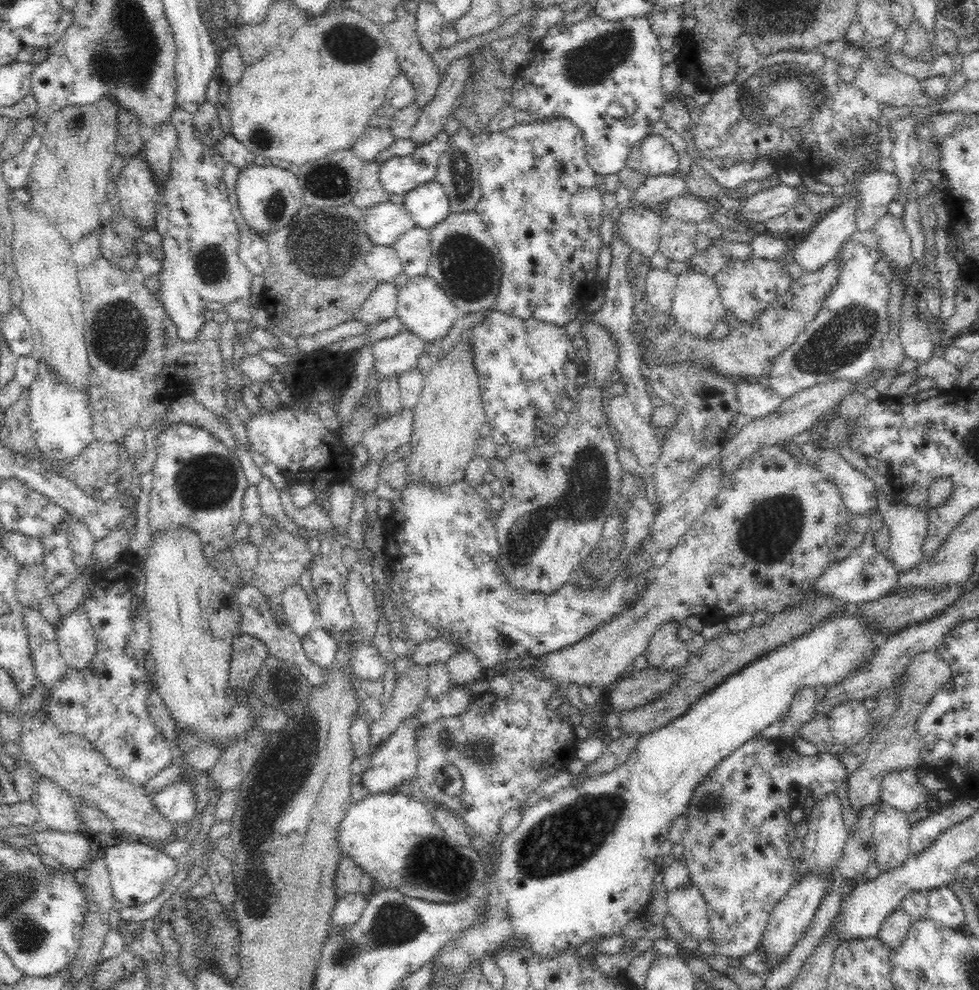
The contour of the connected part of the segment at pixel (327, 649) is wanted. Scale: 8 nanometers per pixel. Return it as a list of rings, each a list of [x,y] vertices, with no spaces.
[[[318,626],[309,632],[307,637],[301,638],[305,655],[323,669],[328,668],[338,653],[337,636]]]

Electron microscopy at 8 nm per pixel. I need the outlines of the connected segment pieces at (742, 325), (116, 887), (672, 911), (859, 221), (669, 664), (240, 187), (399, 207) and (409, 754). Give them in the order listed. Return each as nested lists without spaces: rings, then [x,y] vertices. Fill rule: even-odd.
[[[632,252],[627,262],[627,277],[631,287],[633,288],[633,297],[635,298],[634,312],[641,321],[642,327],[644,327],[644,335],[650,339],[651,349],[641,349],[641,356],[643,356],[643,362],[649,364],[650,361],[654,361],[654,364],[670,364],[685,363],[692,359],[692,361],[700,361],[700,365],[712,369],[715,373],[720,373],[722,376],[726,376],[732,380],[738,379],[756,379],[764,380],[770,374],[772,370],[772,364],[774,364],[774,358],[780,354],[783,350],[786,350],[790,344],[796,340],[796,337],[807,327],[807,324],[817,315],[819,308],[822,306],[823,300],[830,292],[830,289],[834,286],[834,283],[838,280],[839,266],[837,260],[834,258],[827,262],[822,268],[812,272],[804,272],[799,278],[794,280],[788,292],[782,293],[777,296],[777,299],[769,304],[761,313],[758,313],[757,317],[754,317],[750,322],[742,321],[733,324],[730,334],[723,339],[709,340],[706,338],[700,338],[694,336],[690,331],[686,331],[678,327],[676,319],[672,314],[664,314],[658,312],[645,296],[646,288],[646,276],[649,270],[652,270],[652,264],[649,258],[642,256],[638,252]]]
[[[122,841],[113,847],[106,847],[105,850],[111,868],[114,899],[120,902],[122,907],[139,906],[154,900],[164,890],[164,884],[168,884],[168,880],[172,880],[172,876],[178,872],[179,858],[166,855],[157,846]]]
[[[684,884],[667,892],[668,914],[679,923],[681,929],[701,943],[709,939],[709,911],[703,893],[696,884]]]
[[[873,171],[866,174],[857,184],[855,227],[858,231],[873,230],[876,221],[887,214],[888,204],[899,191],[898,176],[895,173]]]
[[[666,620],[652,634],[644,654],[650,668],[660,671],[684,668],[689,659],[689,643],[678,638],[680,622]]]
[[[252,164],[241,168],[235,187],[239,209],[246,224],[263,237],[288,226],[294,215],[305,206],[303,190],[297,175],[274,165]]]
[[[380,202],[367,208],[365,221],[370,240],[380,246],[392,247],[407,230],[415,227],[402,202]]]
[[[412,716],[402,724],[380,745],[374,748],[374,752],[370,754],[369,760],[366,762],[366,768],[362,773],[361,785],[363,785],[369,794],[390,793],[399,790],[402,784],[406,784],[417,773],[419,761],[418,749],[415,743],[417,728],[422,726],[422,722],[418,722],[419,718]]]

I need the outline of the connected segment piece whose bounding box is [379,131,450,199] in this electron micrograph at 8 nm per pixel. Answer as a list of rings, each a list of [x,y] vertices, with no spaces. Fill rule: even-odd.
[[[446,131],[438,132],[436,136],[426,144],[419,146],[414,152],[408,156],[395,156],[385,160],[379,164],[379,182],[382,183],[382,188],[386,192],[396,194],[396,197],[404,198],[411,190],[414,190],[421,184],[426,184],[435,179],[437,168],[439,165],[439,158],[449,145],[449,134]]]

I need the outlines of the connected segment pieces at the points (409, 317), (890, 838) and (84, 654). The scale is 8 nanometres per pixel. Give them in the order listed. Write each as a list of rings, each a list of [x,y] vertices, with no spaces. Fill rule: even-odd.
[[[427,274],[408,278],[406,284],[399,287],[397,305],[397,316],[403,328],[408,329],[425,343],[441,339],[451,329],[454,322],[462,317],[446,291]]]
[[[881,803],[878,812],[872,816],[874,860],[880,873],[902,867],[910,856],[909,840],[912,823],[906,812]]]
[[[83,603],[65,616],[55,631],[60,654],[69,667],[83,669],[90,665],[95,653],[95,634]]]

